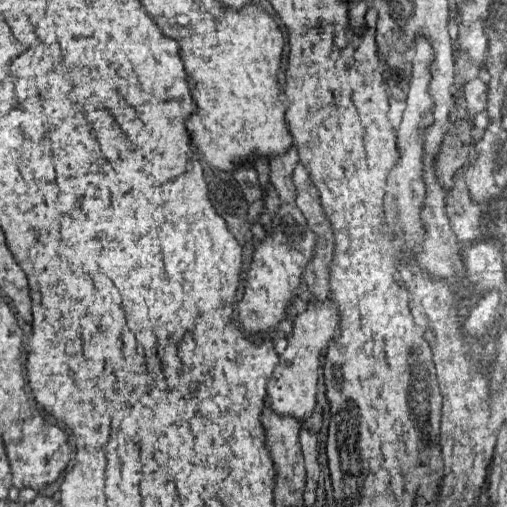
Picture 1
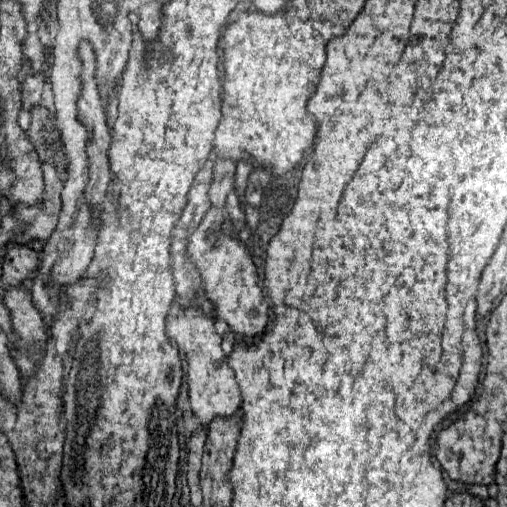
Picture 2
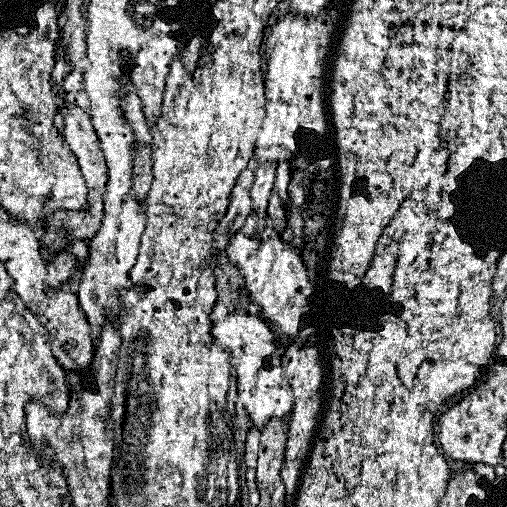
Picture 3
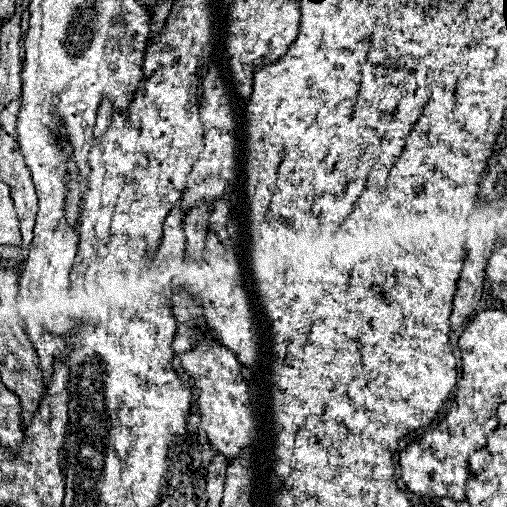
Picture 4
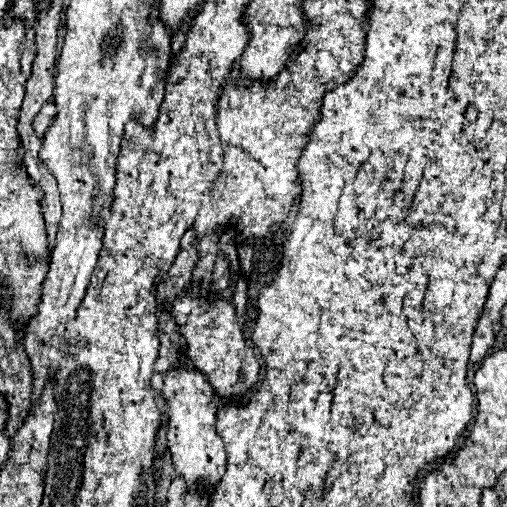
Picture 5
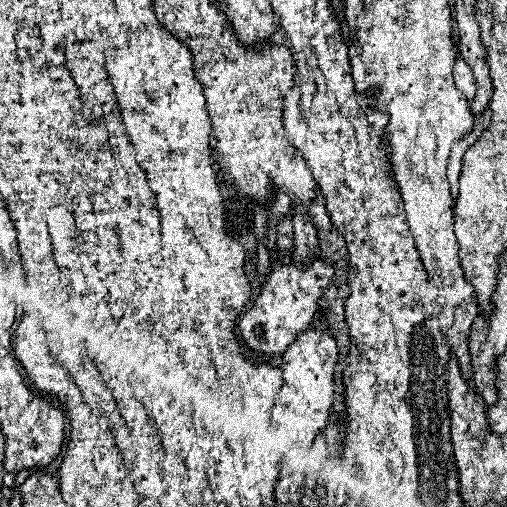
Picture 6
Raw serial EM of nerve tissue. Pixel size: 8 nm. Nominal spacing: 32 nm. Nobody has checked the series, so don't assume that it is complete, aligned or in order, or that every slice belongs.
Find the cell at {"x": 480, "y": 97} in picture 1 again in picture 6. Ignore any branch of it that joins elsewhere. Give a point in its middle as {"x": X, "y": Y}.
{"x": 463, "y": 78}

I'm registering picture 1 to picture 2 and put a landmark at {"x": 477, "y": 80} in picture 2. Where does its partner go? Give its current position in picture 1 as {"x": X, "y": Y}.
{"x": 29, "y": 80}

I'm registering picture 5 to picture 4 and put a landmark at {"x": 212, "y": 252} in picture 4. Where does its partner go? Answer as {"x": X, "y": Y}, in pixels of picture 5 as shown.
{"x": 221, "y": 267}

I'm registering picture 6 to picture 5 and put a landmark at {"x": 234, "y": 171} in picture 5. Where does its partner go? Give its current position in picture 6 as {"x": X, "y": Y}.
{"x": 274, "y": 126}

